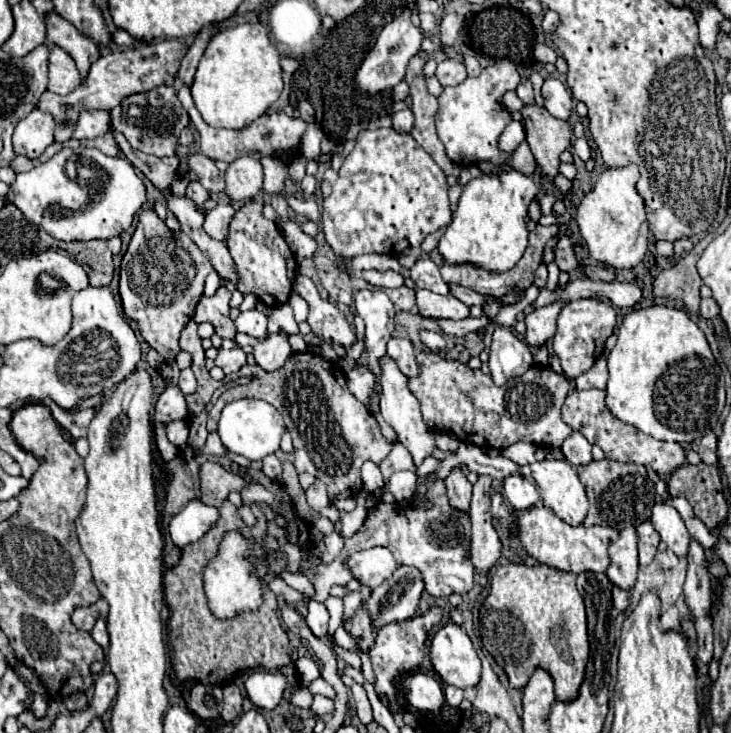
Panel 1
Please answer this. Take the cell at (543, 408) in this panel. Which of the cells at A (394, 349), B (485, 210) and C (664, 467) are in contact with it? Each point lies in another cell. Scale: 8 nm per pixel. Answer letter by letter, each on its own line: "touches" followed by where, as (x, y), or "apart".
A: touches (417, 366)
B: apart
C: touches (560, 412)

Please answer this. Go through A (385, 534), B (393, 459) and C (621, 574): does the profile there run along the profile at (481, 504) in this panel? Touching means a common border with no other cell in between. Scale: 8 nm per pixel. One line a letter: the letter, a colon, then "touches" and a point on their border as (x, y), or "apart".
A: touches (470, 544)
B: apart
C: apart

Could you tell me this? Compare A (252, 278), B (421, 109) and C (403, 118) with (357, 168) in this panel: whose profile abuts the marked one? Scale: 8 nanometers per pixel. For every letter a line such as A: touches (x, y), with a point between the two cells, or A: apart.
A: apart
B: touches (427, 153)
C: touches (399, 132)

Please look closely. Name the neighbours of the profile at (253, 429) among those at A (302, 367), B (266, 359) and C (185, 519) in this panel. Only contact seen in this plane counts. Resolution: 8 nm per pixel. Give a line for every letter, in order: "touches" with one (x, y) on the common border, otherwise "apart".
A: touches (253, 398)
B: apart
C: apart

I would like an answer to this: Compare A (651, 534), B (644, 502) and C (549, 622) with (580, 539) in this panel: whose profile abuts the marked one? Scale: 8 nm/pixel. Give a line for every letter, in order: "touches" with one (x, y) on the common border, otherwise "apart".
A: apart
B: touches (606, 526)
C: touches (556, 568)

